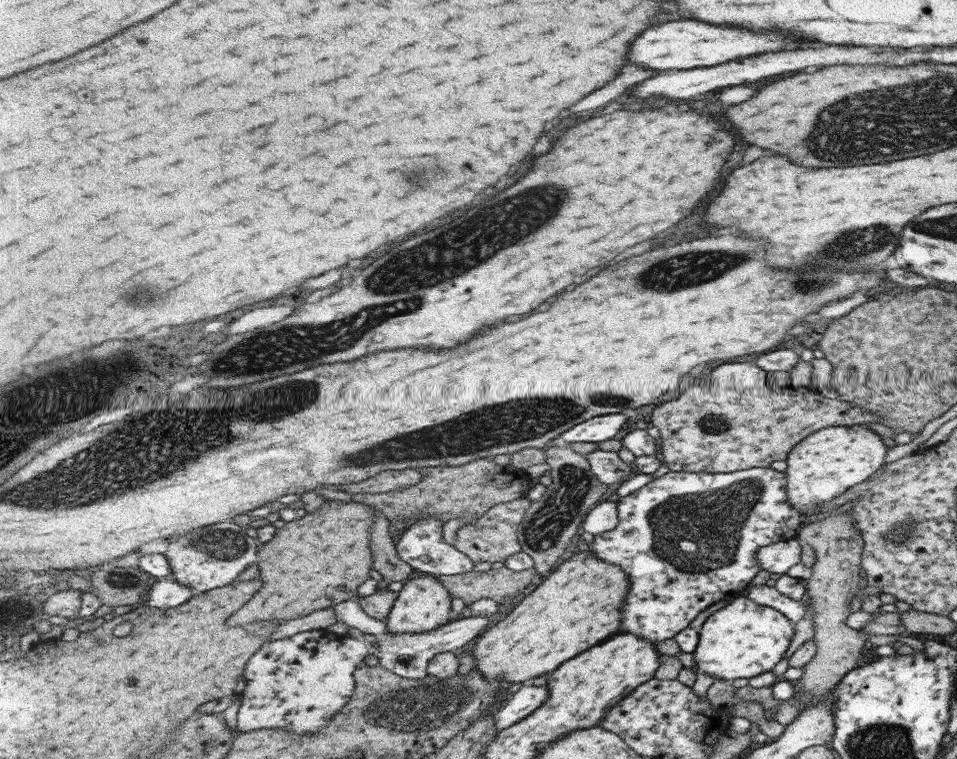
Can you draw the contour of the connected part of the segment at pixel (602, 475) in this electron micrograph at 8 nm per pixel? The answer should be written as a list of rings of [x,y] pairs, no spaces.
[[[597,449],[586,454],[586,457],[591,463],[597,478],[603,484],[623,483],[636,474],[639,474],[639,471],[636,470],[636,464],[621,460],[621,456],[617,452]]]

